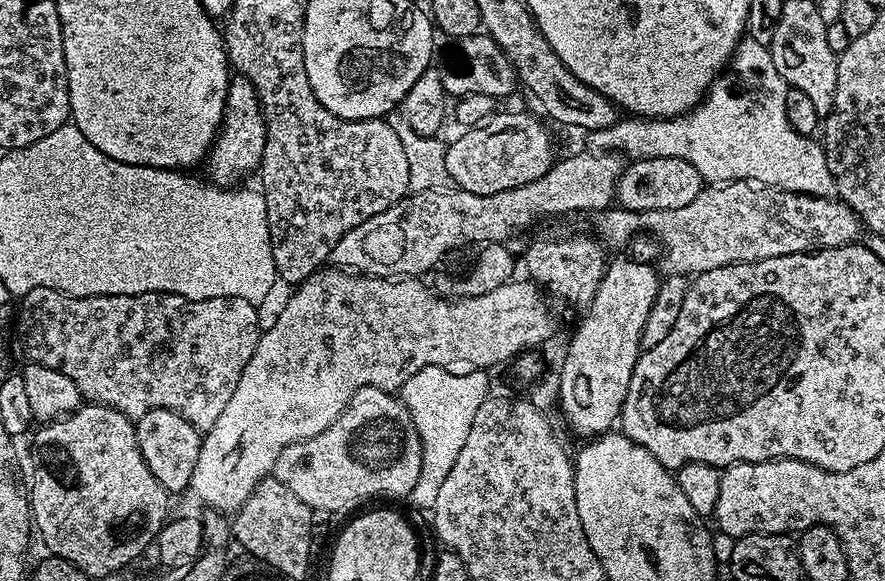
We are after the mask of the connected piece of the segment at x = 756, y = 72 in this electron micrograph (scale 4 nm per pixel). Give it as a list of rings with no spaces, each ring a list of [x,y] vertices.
[[[745,35],[737,44],[727,69],[717,76],[704,99],[690,112],[675,118],[618,118],[602,130],[587,133],[587,147],[598,152],[615,152],[628,158],[682,158],[698,170],[706,182],[757,180],[772,188],[801,192],[807,196],[836,196],[836,183],[826,166],[828,157],[813,137],[803,136],[786,118],[787,82],[774,66],[771,47]]]

